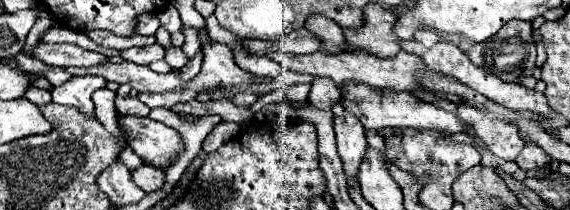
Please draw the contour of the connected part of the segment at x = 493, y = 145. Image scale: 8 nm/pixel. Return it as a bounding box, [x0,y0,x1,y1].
[456,104,522,160]

